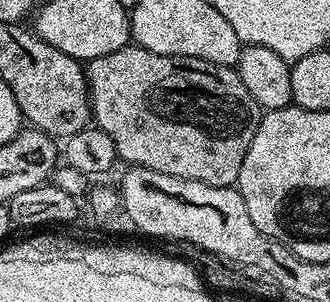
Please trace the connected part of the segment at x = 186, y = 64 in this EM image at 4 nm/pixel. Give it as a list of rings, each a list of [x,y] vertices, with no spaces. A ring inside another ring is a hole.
[[[127,45],[116,49],[116,53],[104,53],[104,57],[89,60],[84,67],[86,73],[86,90],[90,93],[90,114],[93,122],[108,137],[112,137],[112,145],[116,145],[119,160],[130,167],[156,169],[156,173],[168,173],[168,177],[180,177],[188,181],[200,181],[213,187],[234,187],[240,177],[240,165],[244,165],[244,153],[248,153],[248,145],[252,145],[252,137],[256,137],[256,129],[260,118],[260,108],[252,101],[252,93],[244,89],[244,81],[240,81],[234,67],[221,67],[208,61],[200,61],[192,57],[179,55],[157,55],[137,45]]]

